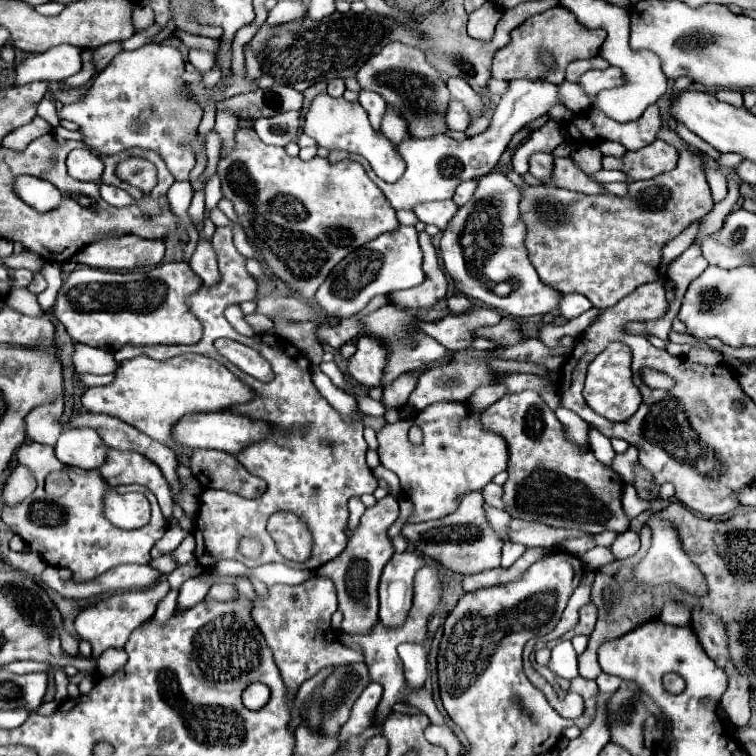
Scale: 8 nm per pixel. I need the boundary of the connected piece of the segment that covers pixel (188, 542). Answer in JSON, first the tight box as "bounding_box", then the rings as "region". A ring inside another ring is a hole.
{"bounding_box":[171,534,195,566],"region":[[[193,534],[184,539],[178,548],[171,554],[178,566],[185,565],[195,558],[195,538]]]}

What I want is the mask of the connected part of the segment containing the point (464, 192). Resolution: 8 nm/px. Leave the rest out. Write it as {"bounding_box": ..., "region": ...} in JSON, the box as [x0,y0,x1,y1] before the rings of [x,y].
{"bounding_box":[452,181,476,207],"region":[[[464,181],[464,183],[460,183],[458,189],[456,189],[456,193],[454,193],[454,197],[452,197],[452,201],[454,201],[458,207],[464,205],[464,203],[472,197],[474,189],[476,189],[476,181]]]}

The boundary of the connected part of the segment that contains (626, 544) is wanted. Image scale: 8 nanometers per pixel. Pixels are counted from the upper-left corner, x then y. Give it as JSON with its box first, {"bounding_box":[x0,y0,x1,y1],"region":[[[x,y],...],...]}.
{"bounding_box":[610,531,640,559],"region":[[[624,531],[624,533],[620,533],[618,537],[616,537],[616,541],[612,543],[612,547],[610,547],[610,551],[614,553],[614,557],[616,559],[626,559],[626,557],[632,557],[632,555],[636,555],[636,551],[640,549],[640,539],[638,539],[638,535],[634,533],[634,531]]]}

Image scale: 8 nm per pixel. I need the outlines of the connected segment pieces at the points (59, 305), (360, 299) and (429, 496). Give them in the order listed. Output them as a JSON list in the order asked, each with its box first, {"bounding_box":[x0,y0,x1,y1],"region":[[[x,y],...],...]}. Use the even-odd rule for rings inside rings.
[{"bounding_box":[54,263,202,351],"region":[[[160,263],[156,267],[148,267],[144,271],[130,271],[130,273],[114,273],[84,267],[72,271],[68,281],[62,285],[56,303],[54,315],[70,333],[70,337],[78,343],[118,351],[122,345],[194,345],[202,339],[202,325],[200,321],[188,311],[186,297],[192,295],[202,285],[202,279],[188,267],[188,263]]]},{"bounding_box":[316,225,424,319],"region":[[[400,225],[392,233],[384,233],[368,245],[362,245],[360,249],[354,249],[344,261],[340,261],[324,285],[316,291],[316,301],[324,309],[328,317],[344,319],[360,313],[372,297],[376,295],[388,295],[396,289],[410,289],[414,285],[420,285],[424,281],[422,273],[422,251],[418,245],[418,233],[414,227]]]},{"bounding_box":[378,401,508,523],"region":[[[440,401],[428,405],[412,419],[388,423],[382,431],[378,431],[380,463],[398,475],[402,491],[414,505],[406,523],[420,523],[450,515],[456,511],[460,499],[466,493],[480,491],[494,479],[496,473],[508,469],[508,445],[504,437],[482,431],[480,417],[482,413],[472,413],[468,403]],[[412,425],[422,429],[422,445],[412,445],[408,441],[408,429]]]}]

